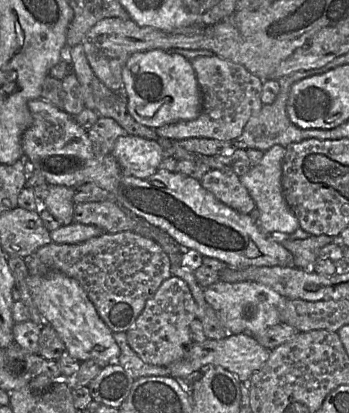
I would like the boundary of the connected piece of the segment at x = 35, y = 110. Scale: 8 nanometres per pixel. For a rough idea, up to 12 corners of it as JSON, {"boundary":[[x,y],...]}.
{"boundary":[[38,98],[22,135],[48,184],[123,209],[227,267],[293,266],[255,216],[191,176],[128,175]]}

